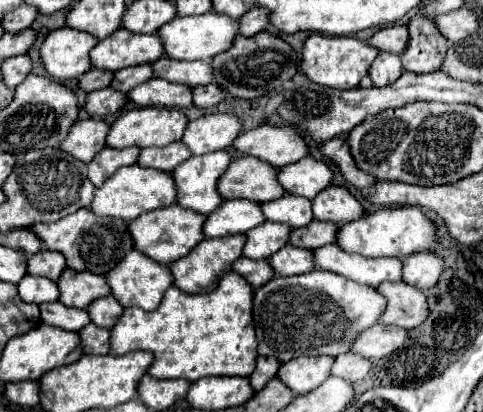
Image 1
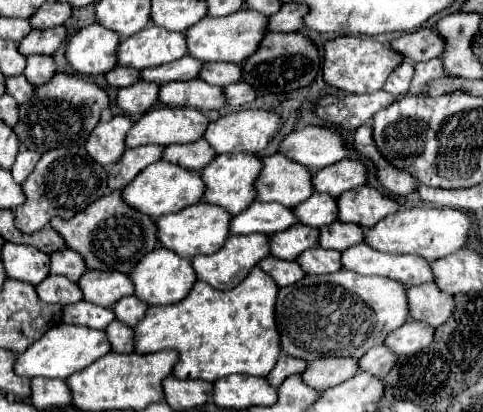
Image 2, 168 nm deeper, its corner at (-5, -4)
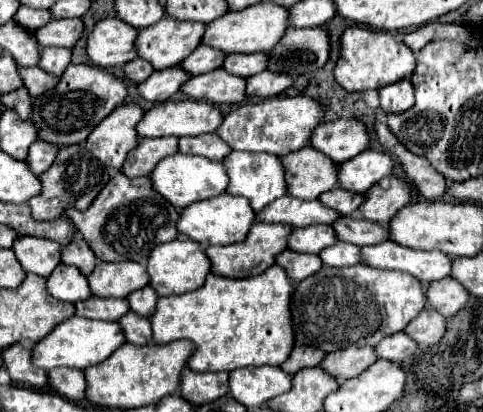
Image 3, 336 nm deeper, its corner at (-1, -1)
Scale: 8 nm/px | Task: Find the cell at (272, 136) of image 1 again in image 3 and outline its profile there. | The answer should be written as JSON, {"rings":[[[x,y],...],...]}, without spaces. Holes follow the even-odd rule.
{"rings":[[[337,119],[321,123],[311,133],[309,145],[321,153],[325,153],[331,161],[347,161],[357,153],[367,149],[367,133],[365,125],[357,119]]]}

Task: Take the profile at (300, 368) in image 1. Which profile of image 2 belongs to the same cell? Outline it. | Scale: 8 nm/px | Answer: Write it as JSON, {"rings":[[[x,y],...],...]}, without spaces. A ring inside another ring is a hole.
{"rings":[[[327,358],[309,364],[309,368],[301,376],[305,384],[309,384],[311,388],[319,388],[319,392],[323,392],[325,388],[349,380],[357,372],[359,372],[359,358]]]}

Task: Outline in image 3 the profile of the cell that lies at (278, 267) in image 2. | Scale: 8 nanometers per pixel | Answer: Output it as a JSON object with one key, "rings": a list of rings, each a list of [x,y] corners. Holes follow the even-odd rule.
{"rings":[[[285,249],[277,255],[277,265],[283,265],[287,277],[291,277],[291,281],[297,283],[317,273],[321,269],[321,259],[317,255],[301,255],[301,253]]]}

